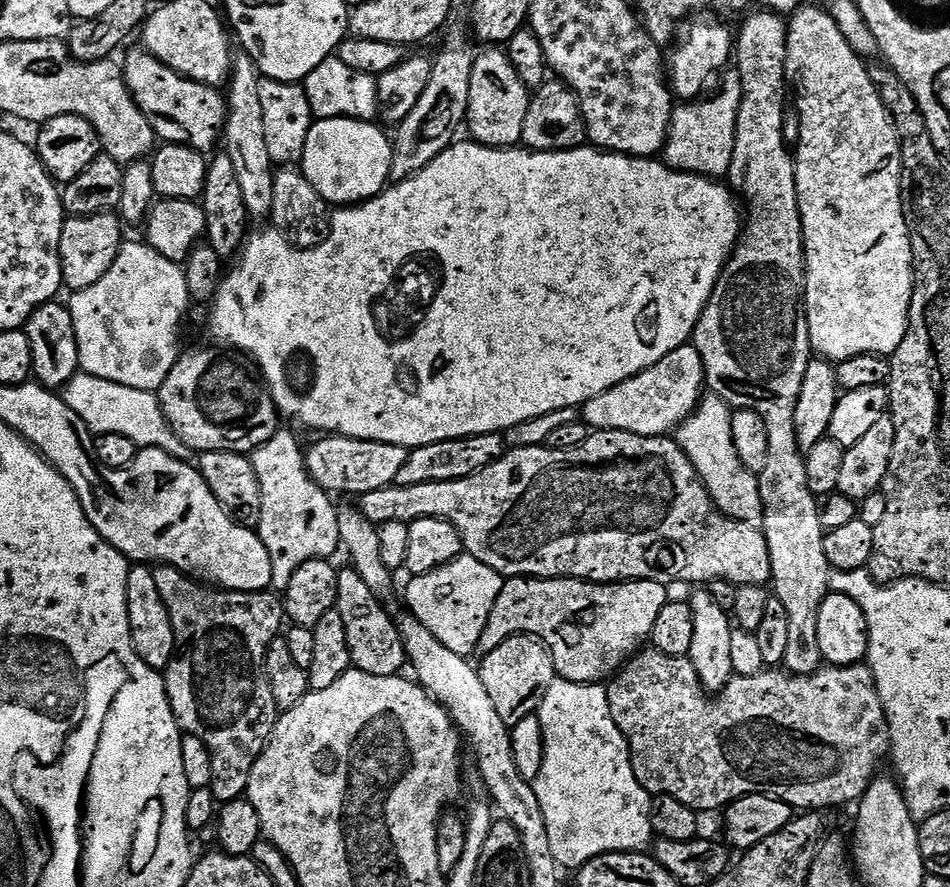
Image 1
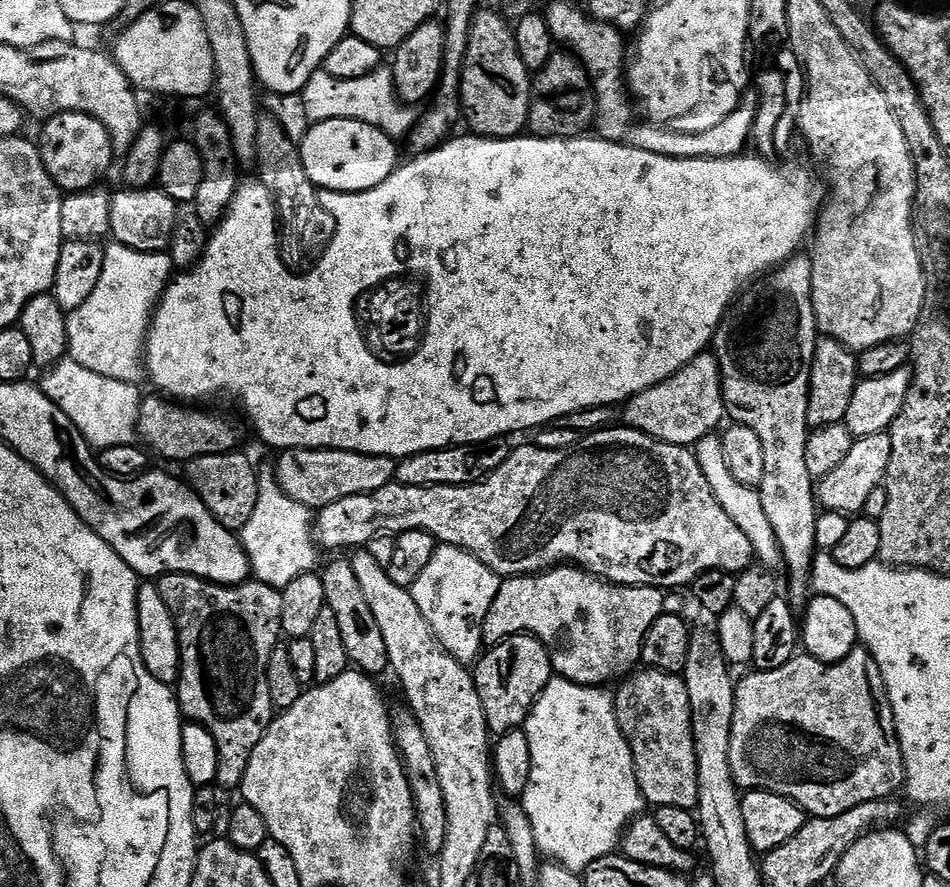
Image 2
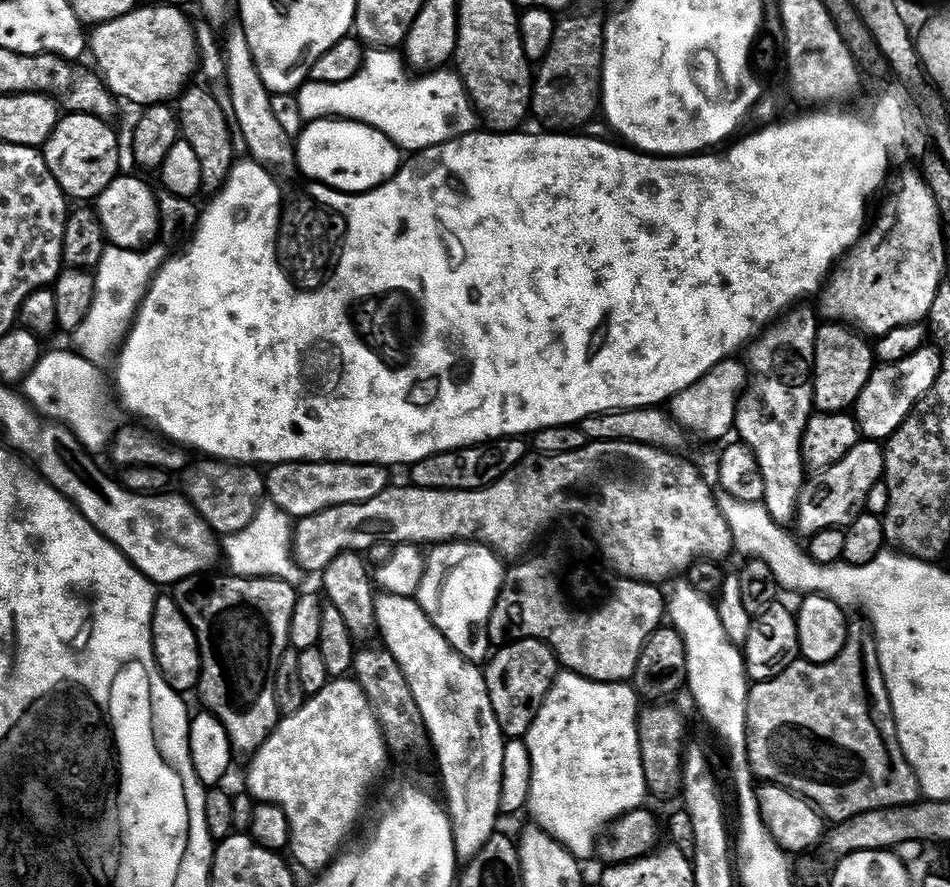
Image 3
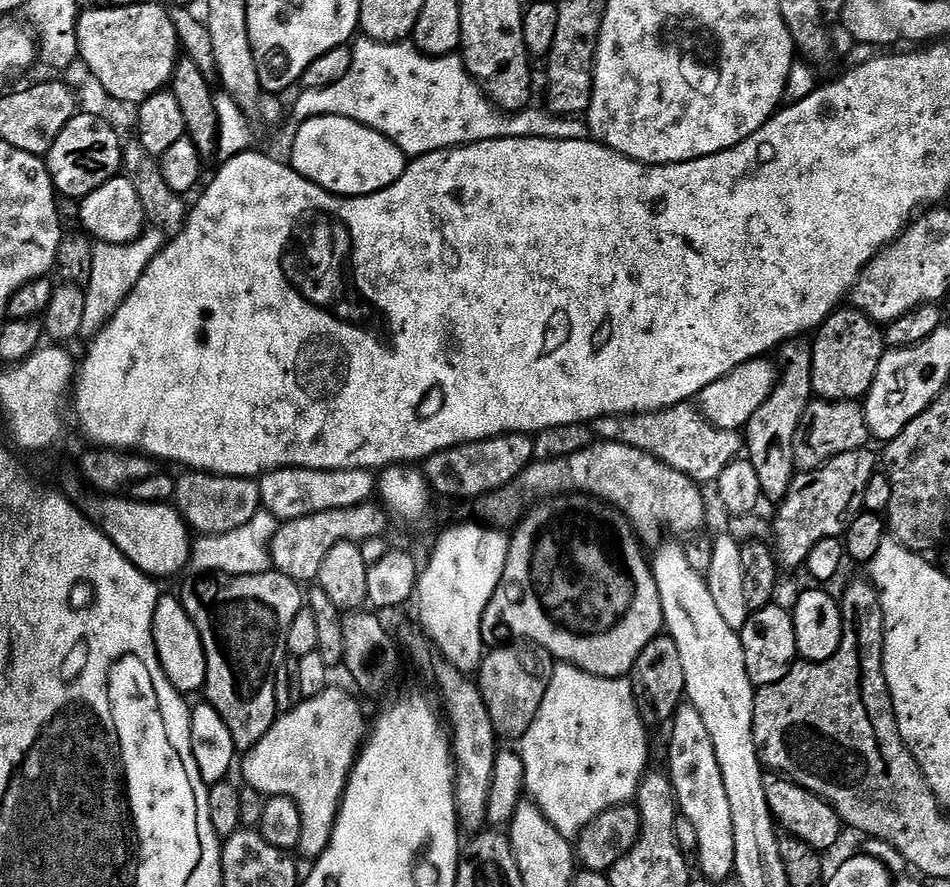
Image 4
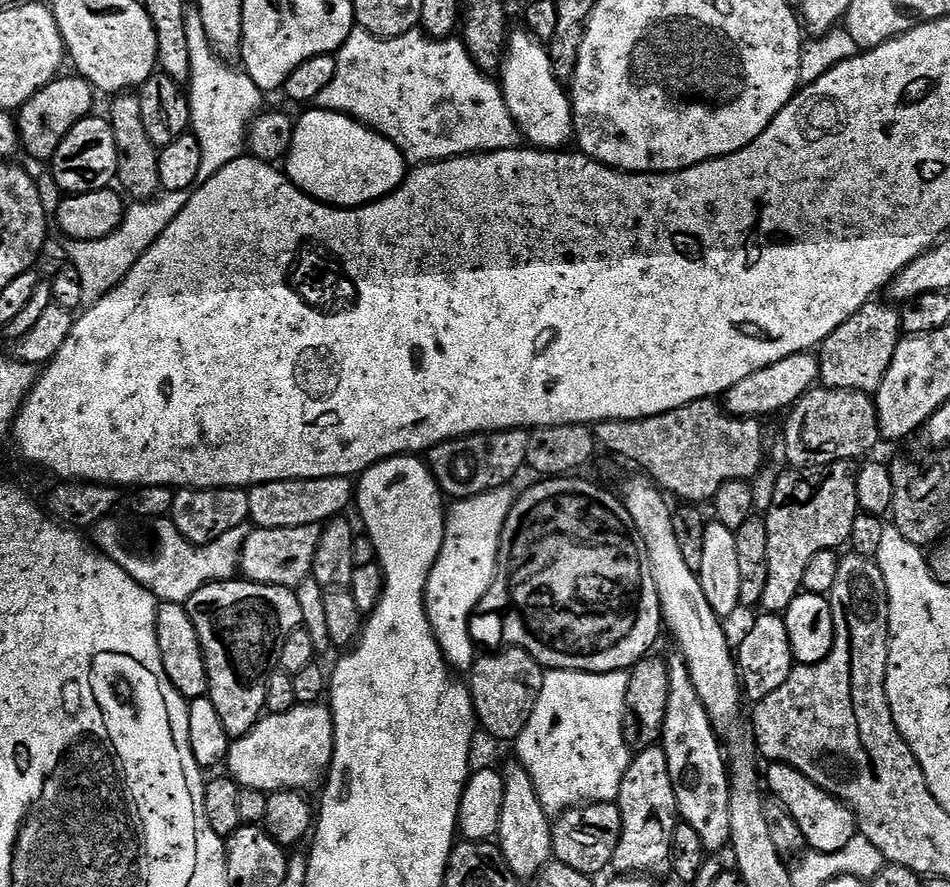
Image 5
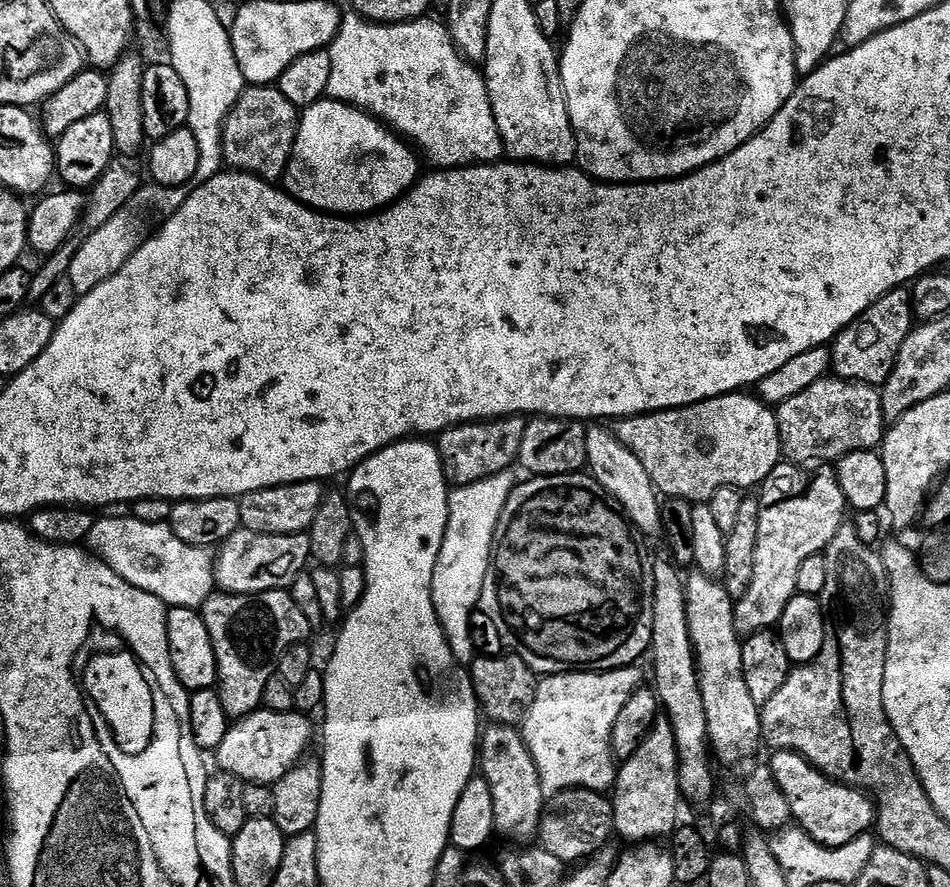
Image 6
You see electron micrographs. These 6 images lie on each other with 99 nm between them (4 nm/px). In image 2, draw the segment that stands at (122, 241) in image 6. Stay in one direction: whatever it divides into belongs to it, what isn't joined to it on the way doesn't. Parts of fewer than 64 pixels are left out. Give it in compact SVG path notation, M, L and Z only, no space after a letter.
M109 243L104 249L102 278L94 286L94 297L112 296L112 300L87 300L78 310L67 313L68 356L102 378L139 385L146 376L146 345L158 307L155 299L140 300L140 296L163 294L173 276L171 255L139 252L124 244Z

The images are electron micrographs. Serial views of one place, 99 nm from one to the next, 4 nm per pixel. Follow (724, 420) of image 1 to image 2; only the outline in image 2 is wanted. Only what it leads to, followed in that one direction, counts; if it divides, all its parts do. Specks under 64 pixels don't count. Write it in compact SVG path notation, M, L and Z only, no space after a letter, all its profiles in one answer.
M709 434L702 437L695 444L694 451L698 466L702 466L702 474L706 474L706 482L710 482L710 490L714 494L714 498L720 503L722 510L726 510L726 514L730 514L730 518L734 518L734 522L742 530L742 534L746 534L746 538L750 538L755 559L769 570L779 569L782 564L780 547L776 541L774 530L770 526L770 518L766 518L766 510L762 510L762 498L759 491L750 486L742 486L742 482L738 482L738 478L734 478L734 474L730 474L730 470L726 466L726 454L722 450L720 436Z

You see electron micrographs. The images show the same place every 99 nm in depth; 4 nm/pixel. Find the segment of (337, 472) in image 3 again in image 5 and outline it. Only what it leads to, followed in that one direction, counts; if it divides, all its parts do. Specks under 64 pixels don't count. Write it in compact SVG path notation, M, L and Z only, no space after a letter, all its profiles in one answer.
M349 477L314 478L313 480L279 480L257 484L248 492L249 521L256 528L289 528L290 526L323 525L337 519L354 504L354 484Z

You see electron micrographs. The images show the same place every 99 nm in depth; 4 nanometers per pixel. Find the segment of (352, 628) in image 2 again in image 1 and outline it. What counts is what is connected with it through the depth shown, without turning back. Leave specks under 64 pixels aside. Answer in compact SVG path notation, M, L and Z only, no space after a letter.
M345 566L339 569L335 609L346 626L351 667L357 672L375 676L398 676L405 671L403 668L408 664L408 655L397 621L388 617L388 612L380 605L380 600L381 597L372 592L366 582L362 582L355 568Z

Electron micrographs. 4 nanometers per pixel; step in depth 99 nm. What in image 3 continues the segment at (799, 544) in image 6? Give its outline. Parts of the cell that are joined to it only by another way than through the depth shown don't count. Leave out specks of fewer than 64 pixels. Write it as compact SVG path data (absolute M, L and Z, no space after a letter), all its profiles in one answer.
M861 439L860 443L824 472L817 472L805 483L800 492L798 525L811 538L826 528L843 529L865 511L868 495L884 479L884 448L875 440Z

